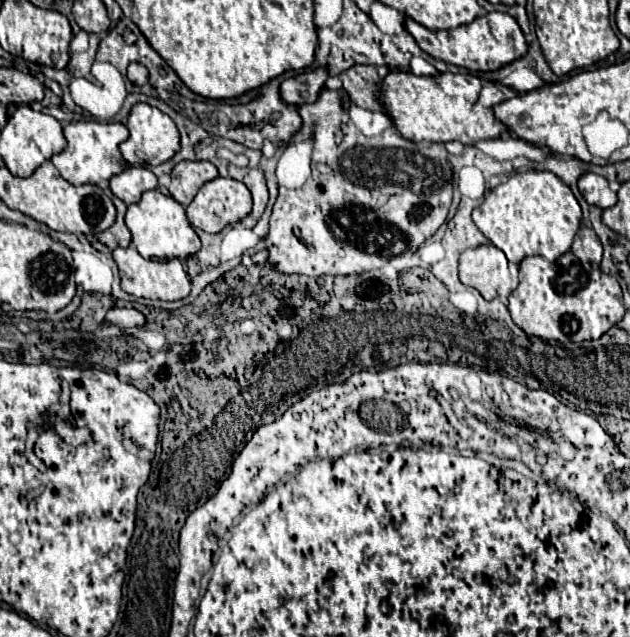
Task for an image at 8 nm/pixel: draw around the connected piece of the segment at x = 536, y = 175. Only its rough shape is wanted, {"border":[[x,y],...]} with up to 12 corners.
{"border":[[550,171],[512,175],[472,211],[510,263],[564,255],[580,227]]}

